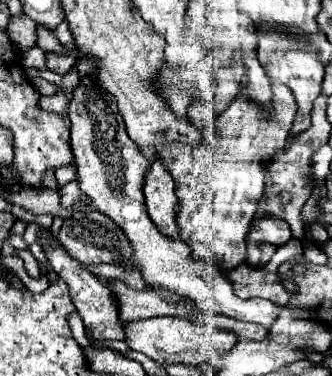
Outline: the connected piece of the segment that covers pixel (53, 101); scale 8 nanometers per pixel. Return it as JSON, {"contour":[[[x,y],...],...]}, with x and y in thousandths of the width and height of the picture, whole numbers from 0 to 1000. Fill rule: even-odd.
{"contour":[[[175,242],[157,258],[120,258],[120,290],[151,295],[151,301],[199,301],[199,290],[205,290],[199,253],[187,242]]]}

